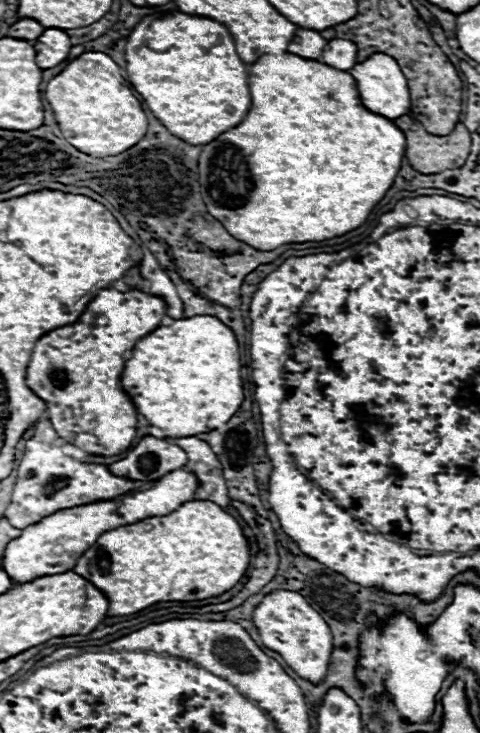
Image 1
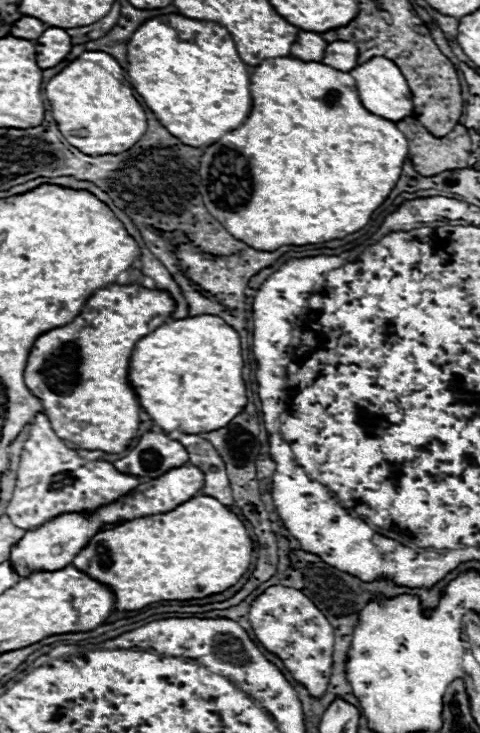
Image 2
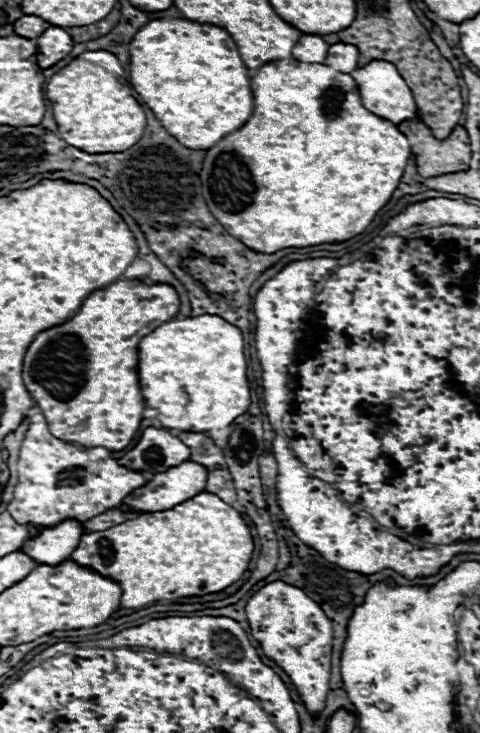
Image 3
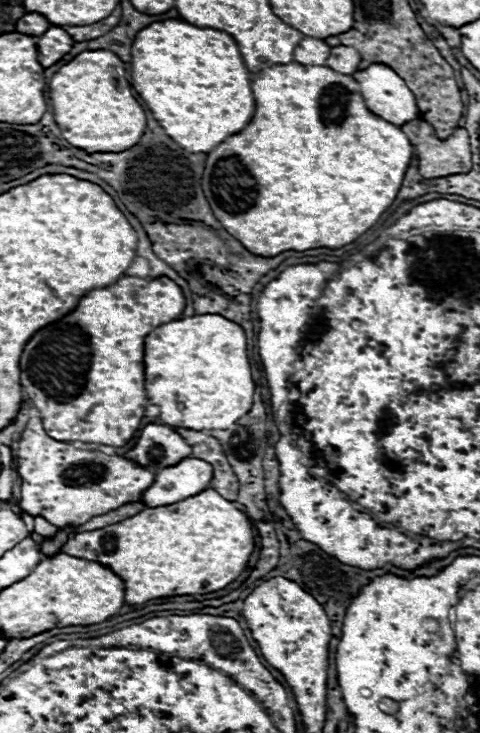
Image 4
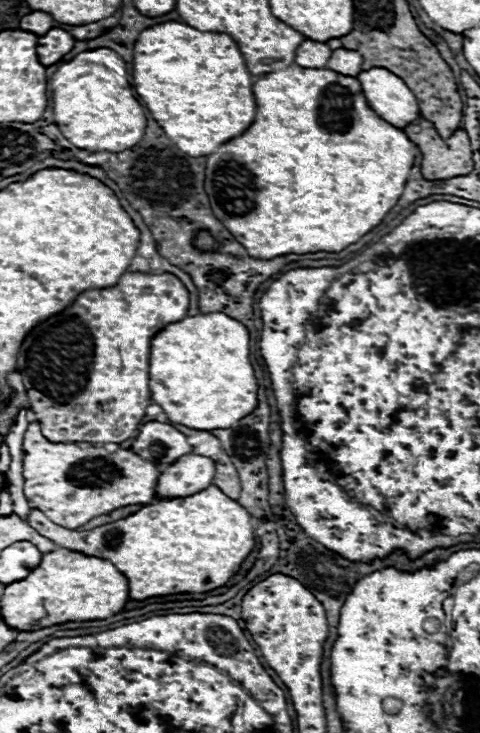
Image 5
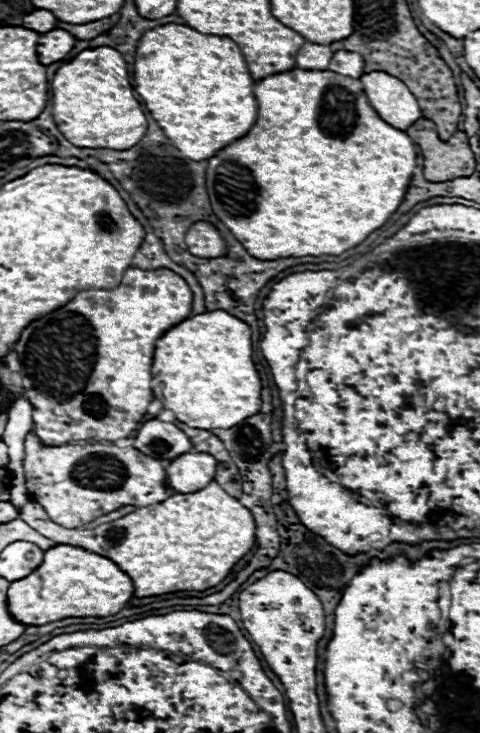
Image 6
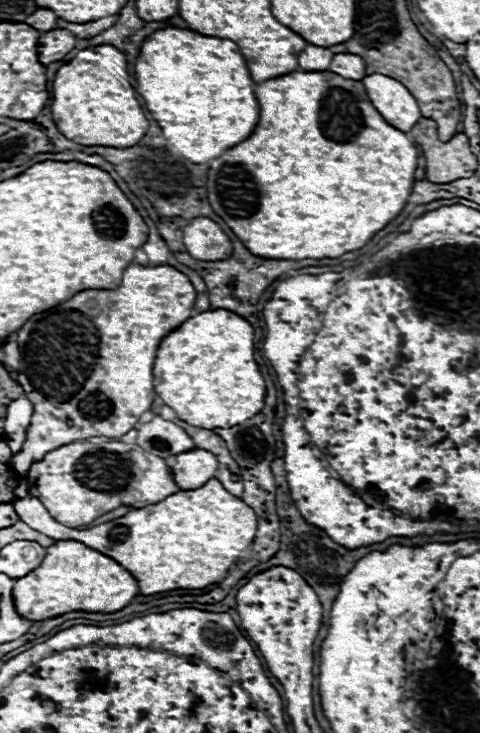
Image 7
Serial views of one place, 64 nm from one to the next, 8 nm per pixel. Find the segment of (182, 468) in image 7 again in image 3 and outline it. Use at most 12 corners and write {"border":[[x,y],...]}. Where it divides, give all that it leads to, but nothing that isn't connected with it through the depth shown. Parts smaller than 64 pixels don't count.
{"border":[[198,462],[172,466],[128,496],[124,510],[158,512],[206,490]]}

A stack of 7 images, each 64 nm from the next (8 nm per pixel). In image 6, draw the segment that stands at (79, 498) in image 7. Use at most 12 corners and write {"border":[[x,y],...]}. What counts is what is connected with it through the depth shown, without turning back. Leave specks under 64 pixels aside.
{"border":[[116,444],[42,446],[24,476],[52,522],[78,528],[170,498],[156,458]]}

